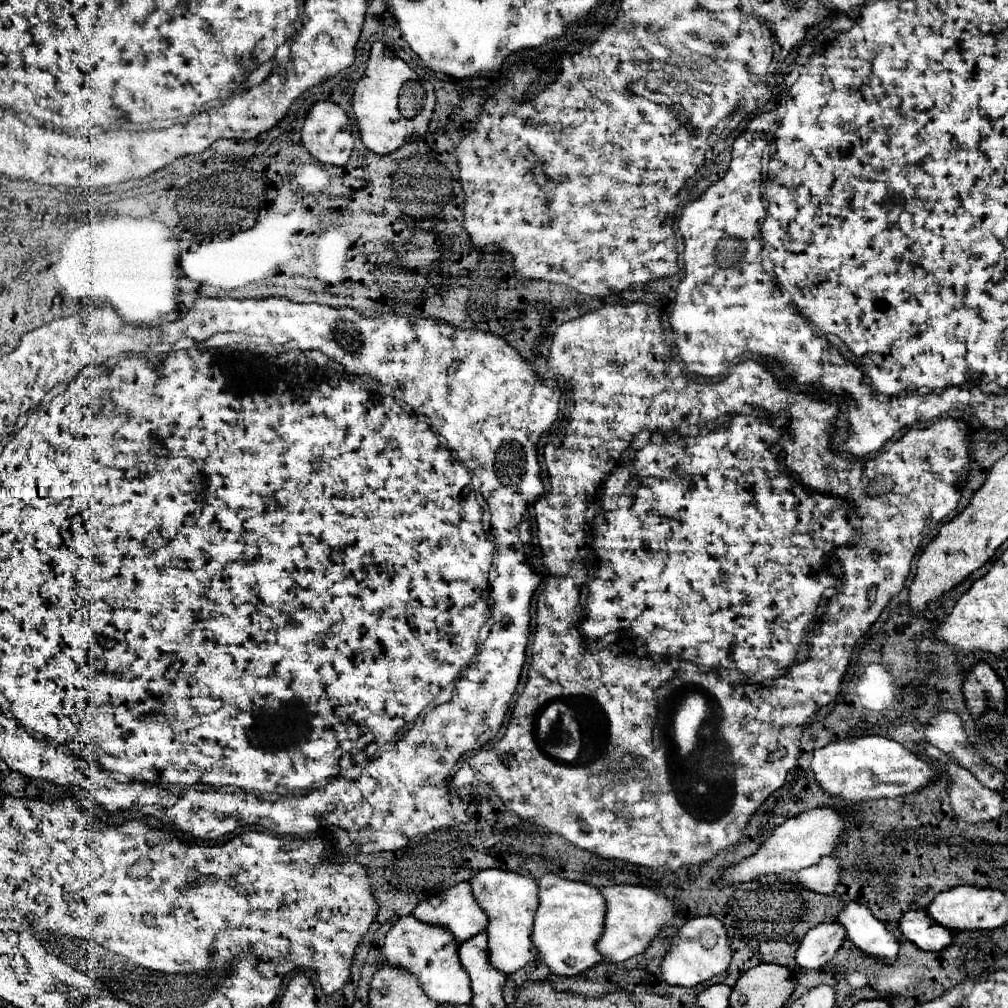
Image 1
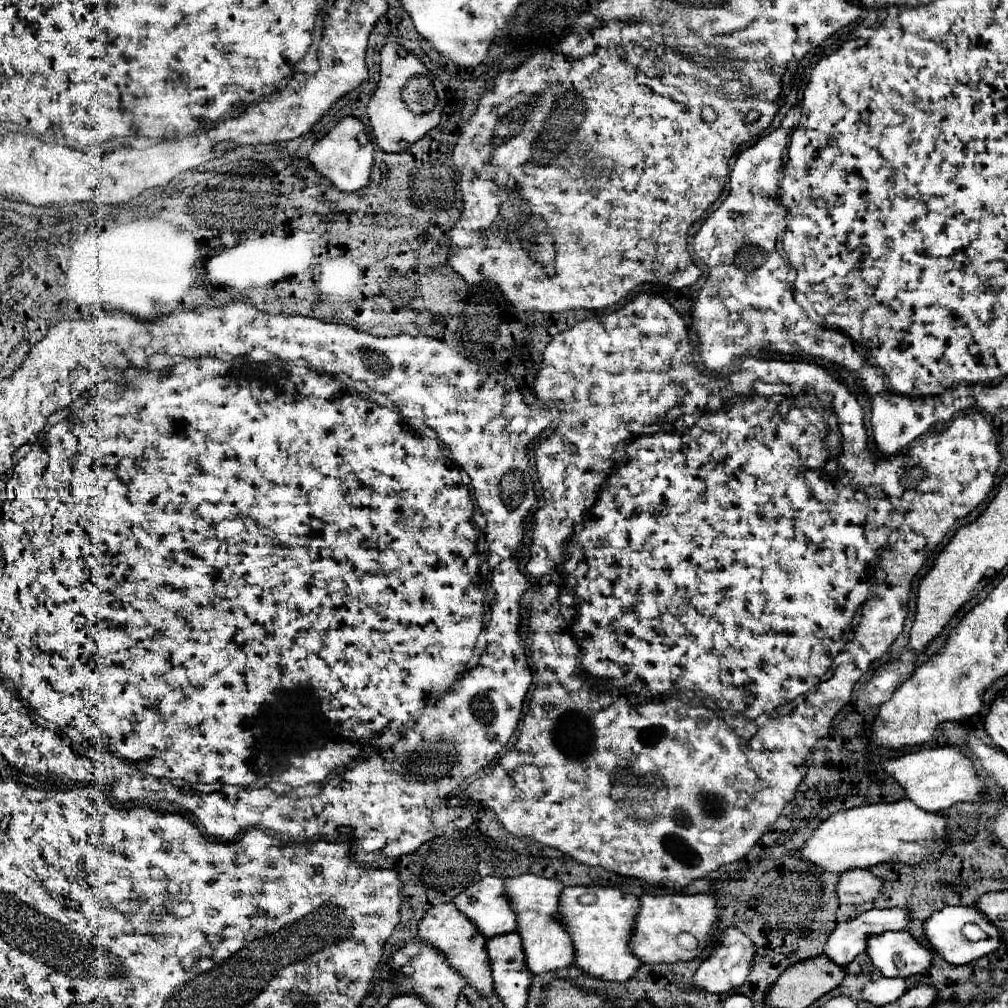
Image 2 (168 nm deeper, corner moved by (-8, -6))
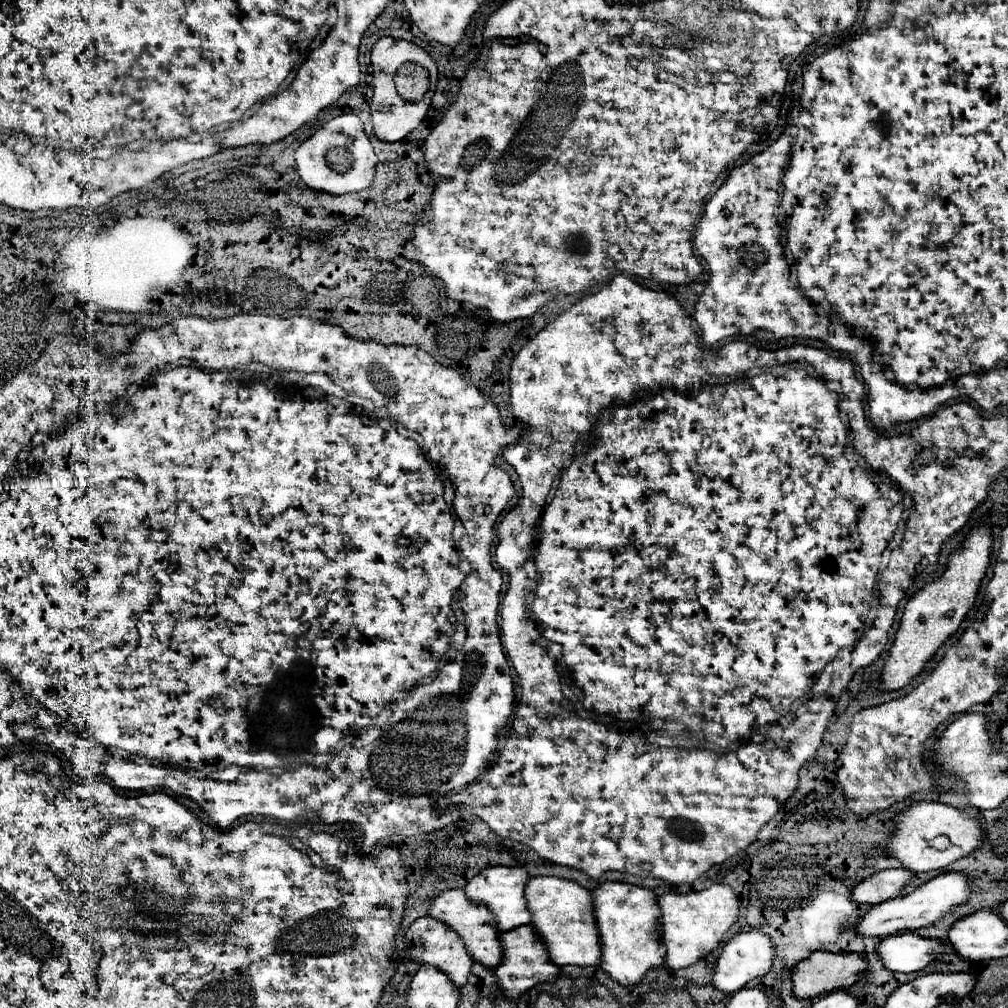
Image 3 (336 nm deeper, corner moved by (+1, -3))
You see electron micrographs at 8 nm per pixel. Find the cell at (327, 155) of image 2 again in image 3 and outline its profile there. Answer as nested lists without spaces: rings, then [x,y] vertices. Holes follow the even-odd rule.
[[[347,113],[327,121],[313,137],[301,143],[301,147],[295,151],[295,163],[297,163],[297,173],[301,175],[307,187],[331,195],[343,195],[343,193],[363,191],[373,183],[377,157],[363,131],[361,119],[355,113]]]

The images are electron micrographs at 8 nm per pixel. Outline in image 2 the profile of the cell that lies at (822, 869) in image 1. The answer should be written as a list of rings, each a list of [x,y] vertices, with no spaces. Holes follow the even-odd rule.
[[[848,870],[840,876],[836,894],[842,904],[864,904],[884,894],[884,882],[870,870]]]

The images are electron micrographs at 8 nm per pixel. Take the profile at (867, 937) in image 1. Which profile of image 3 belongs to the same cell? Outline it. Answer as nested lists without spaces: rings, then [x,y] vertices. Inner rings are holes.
[[[917,933],[887,935],[877,943],[877,957],[893,973],[917,973],[945,951],[937,939],[925,939]]]

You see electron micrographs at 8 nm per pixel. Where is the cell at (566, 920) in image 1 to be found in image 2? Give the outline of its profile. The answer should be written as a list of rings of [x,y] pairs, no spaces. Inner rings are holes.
[[[570,886],[560,896],[560,916],[576,948],[576,966],[600,980],[626,982],[634,978],[640,968],[640,960],[628,946],[628,938],[634,932],[640,900],[634,894],[622,894],[618,888],[602,886]],[[592,894],[592,904],[582,904],[580,898]]]

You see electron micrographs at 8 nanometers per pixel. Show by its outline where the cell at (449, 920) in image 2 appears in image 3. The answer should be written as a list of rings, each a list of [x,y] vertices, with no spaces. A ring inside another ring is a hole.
[[[451,889],[451,891],[443,891],[431,905],[429,917],[445,923],[449,929],[453,929],[465,943],[467,953],[473,957],[473,961],[481,963],[483,967],[495,967],[501,961],[501,949],[499,949],[499,931],[497,927],[493,927],[493,915],[489,915],[489,911],[485,911],[485,907],[473,907],[473,903],[469,903],[469,899],[465,899],[465,893],[461,889]]]

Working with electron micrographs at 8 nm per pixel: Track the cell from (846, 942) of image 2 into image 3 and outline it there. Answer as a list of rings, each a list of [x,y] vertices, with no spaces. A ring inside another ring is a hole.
[[[945,873],[939,875],[921,887],[917,887],[909,895],[901,895],[895,899],[889,899],[885,903],[873,905],[853,927],[853,931],[861,937],[883,937],[883,935],[893,935],[899,931],[915,931],[921,927],[927,927],[941,919],[945,913],[951,911],[953,905],[963,903],[969,897],[969,883],[963,873]]]

